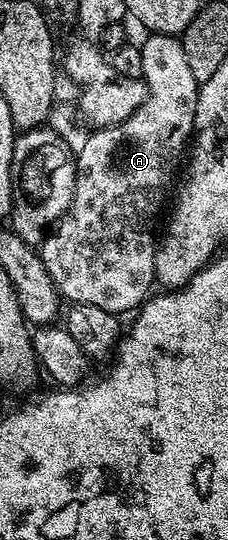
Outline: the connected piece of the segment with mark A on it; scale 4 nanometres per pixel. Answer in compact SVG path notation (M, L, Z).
M149 33L145 35L145 40L140 40L139 46L142 53L142 73L140 78L145 80L145 90L147 92L145 100L119 125L102 127L92 132L93 136L82 145L81 151L76 152L77 160L77 180L73 190L73 200L69 203L69 208L65 214L57 220L55 226L46 234L45 238L39 244L39 254L47 273L51 273L51 281L55 281L58 291L70 304L83 303L85 305L99 305L99 309L107 309L114 313L121 311L132 312L140 308L146 299L150 298L151 292L155 287L157 274L155 273L155 257L157 256L158 236L153 236L153 230L157 227L157 214L161 211L161 206L165 203L165 190L169 187L169 182L173 179L173 174L177 171L177 166L182 166L183 156L186 154L185 146L190 146L195 132L195 113L197 112L197 92L199 85L195 81L195 73L191 73L191 65L187 65L187 53L183 53L183 45L176 34L156 34Z

